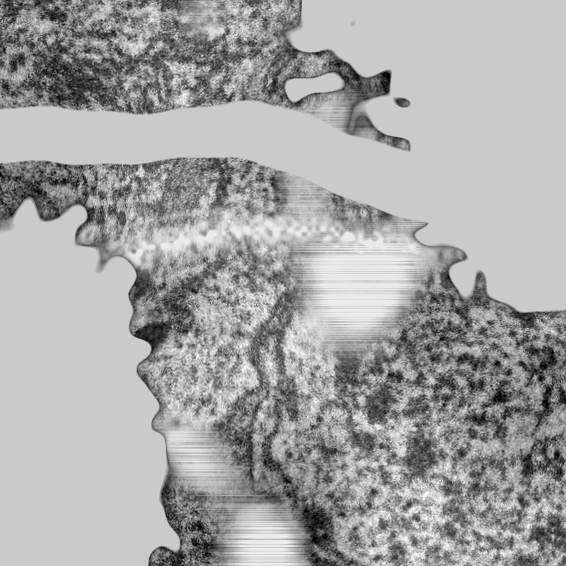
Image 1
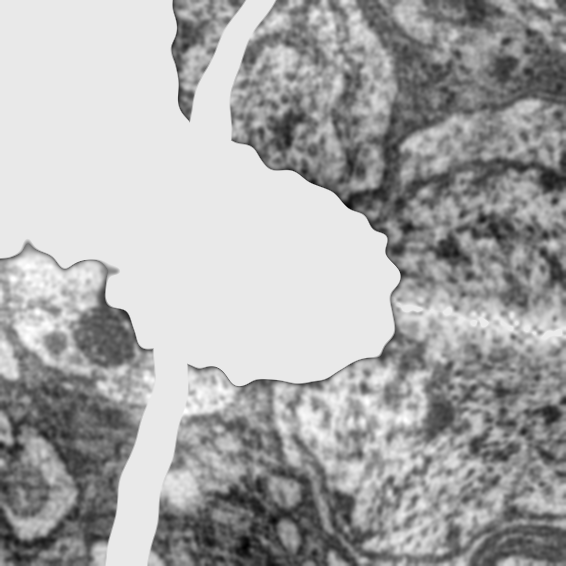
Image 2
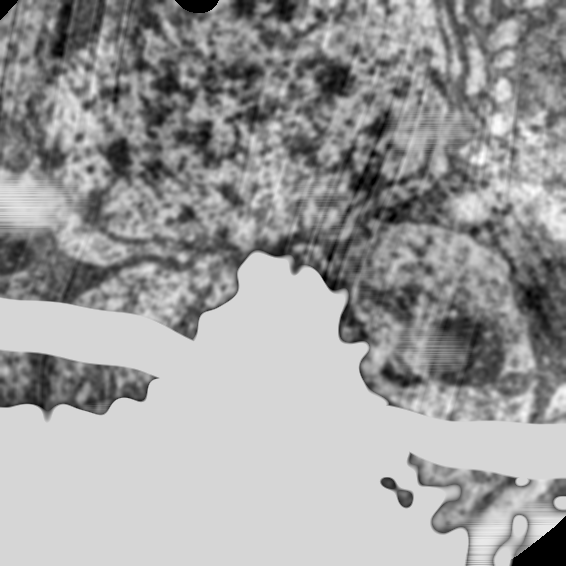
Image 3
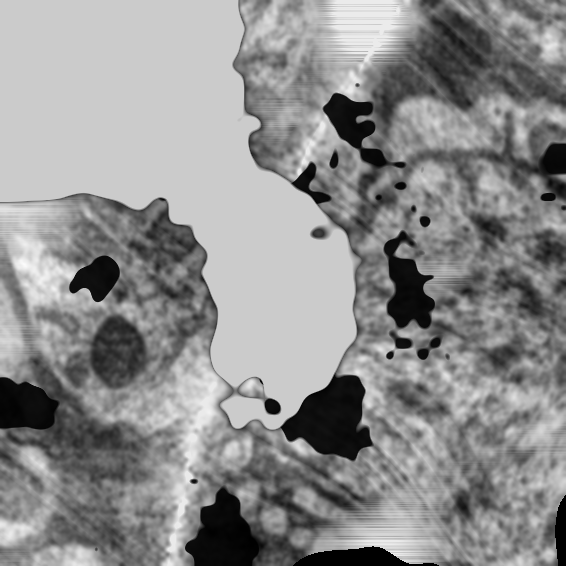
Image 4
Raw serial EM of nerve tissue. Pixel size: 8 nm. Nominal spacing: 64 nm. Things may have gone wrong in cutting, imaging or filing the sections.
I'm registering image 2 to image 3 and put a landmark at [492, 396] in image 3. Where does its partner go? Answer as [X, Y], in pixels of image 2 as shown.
[57, 322]

